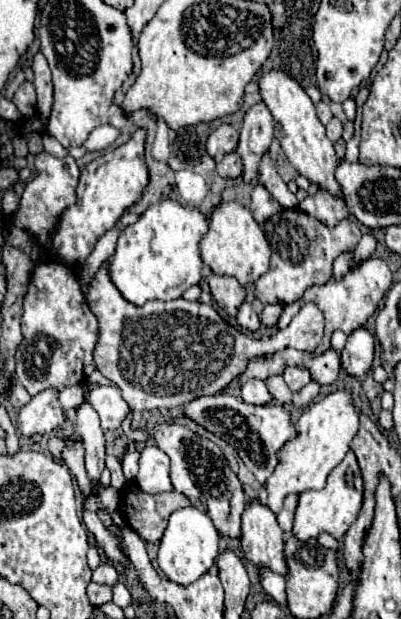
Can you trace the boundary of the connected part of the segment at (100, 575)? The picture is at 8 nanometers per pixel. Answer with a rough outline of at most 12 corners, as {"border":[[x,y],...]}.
{"border":[[104,561],[92,571],[92,581],[114,585],[118,581],[112,563]]}

